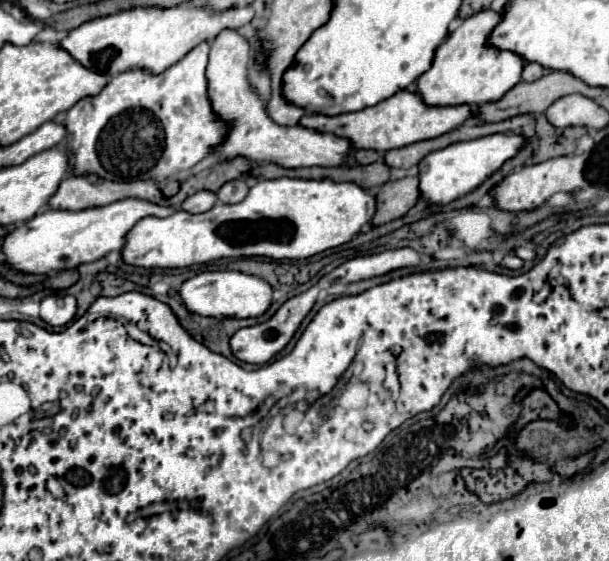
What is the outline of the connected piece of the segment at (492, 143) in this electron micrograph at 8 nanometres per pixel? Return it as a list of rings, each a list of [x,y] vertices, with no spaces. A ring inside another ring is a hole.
[[[494,134],[476,138],[470,142],[456,142],[442,150],[430,152],[418,164],[418,190],[420,200],[430,204],[450,204],[456,198],[478,188],[492,172],[496,172],[508,158],[512,158],[524,146],[524,138],[520,134]]]

